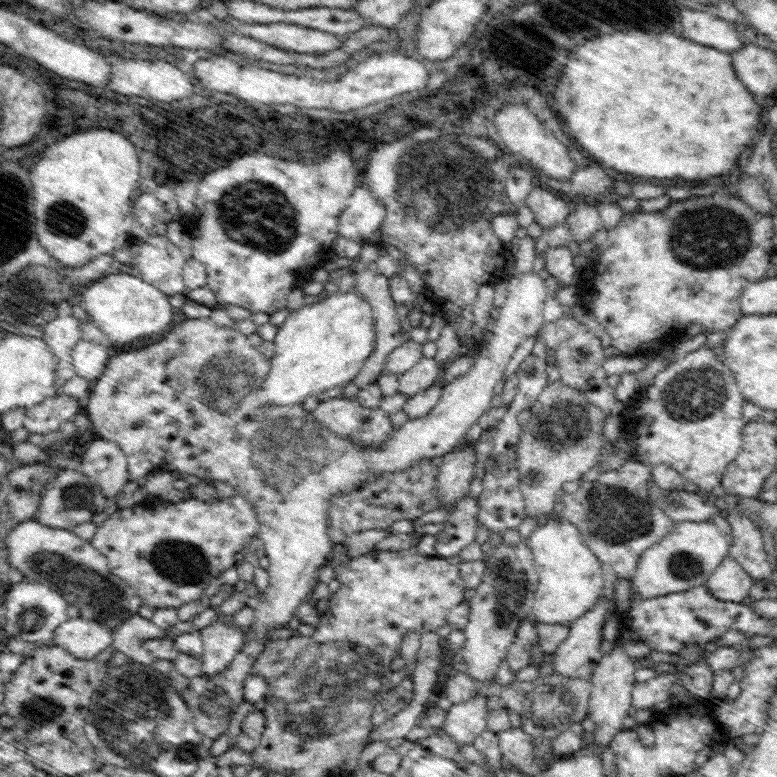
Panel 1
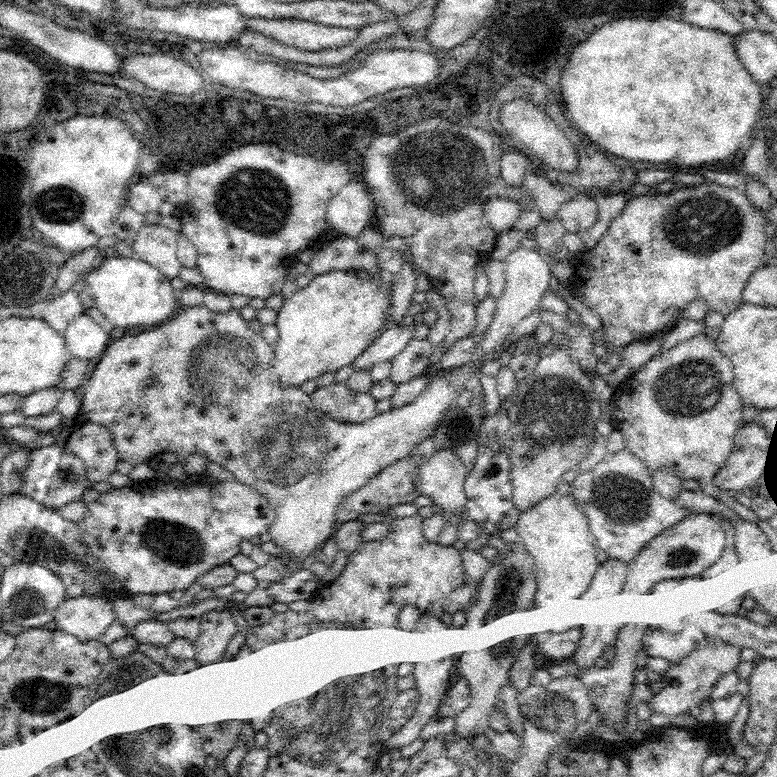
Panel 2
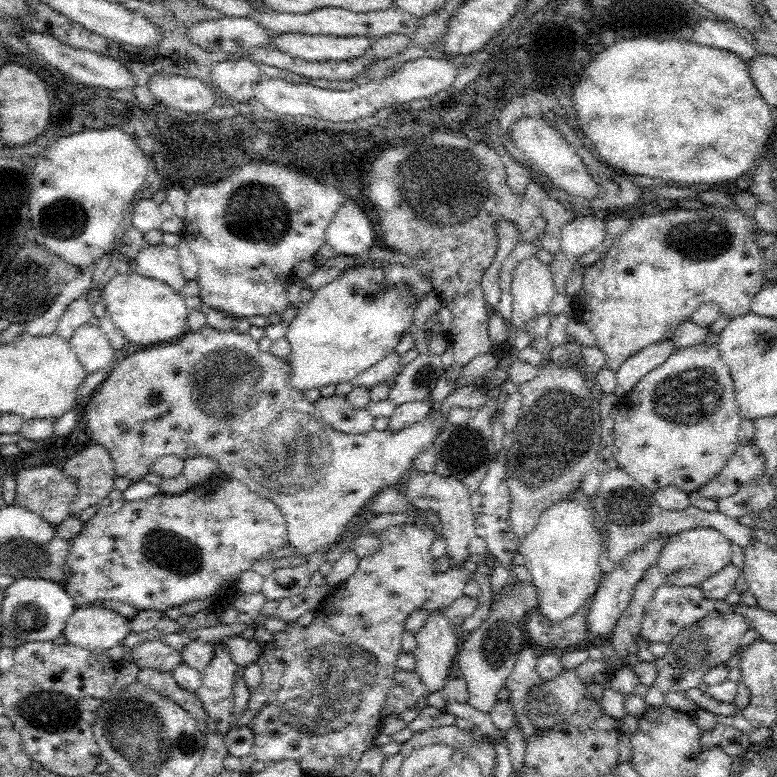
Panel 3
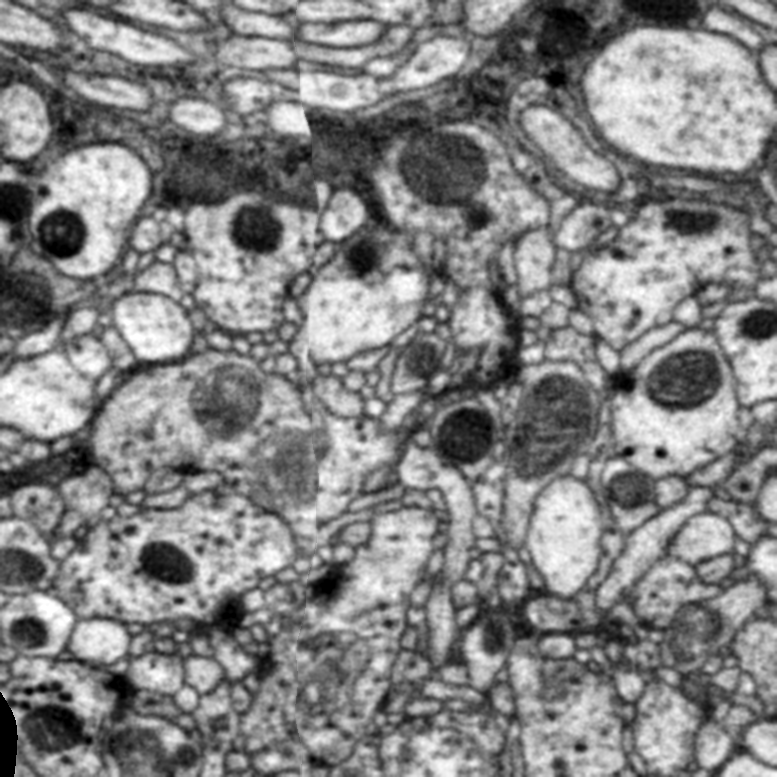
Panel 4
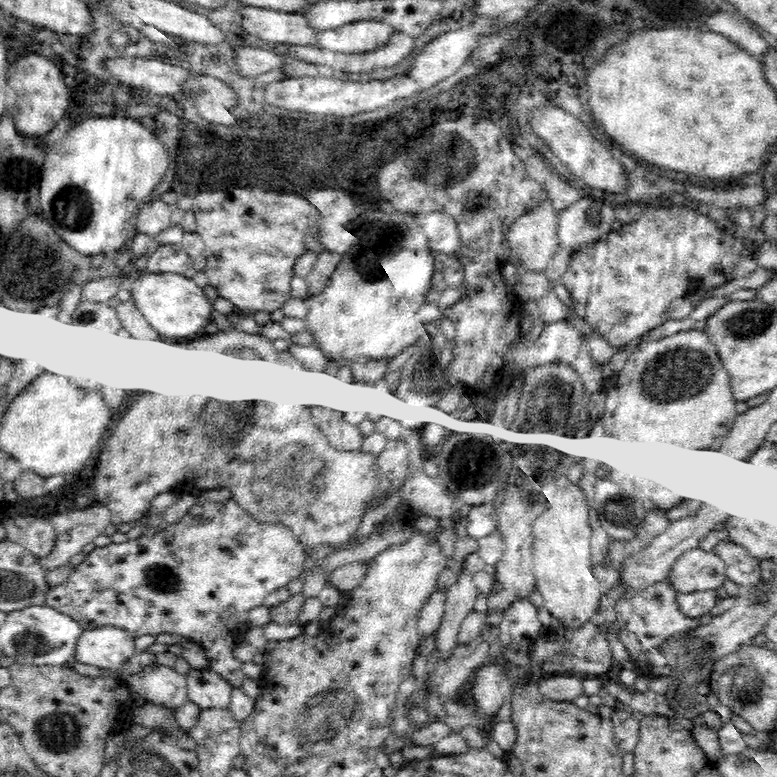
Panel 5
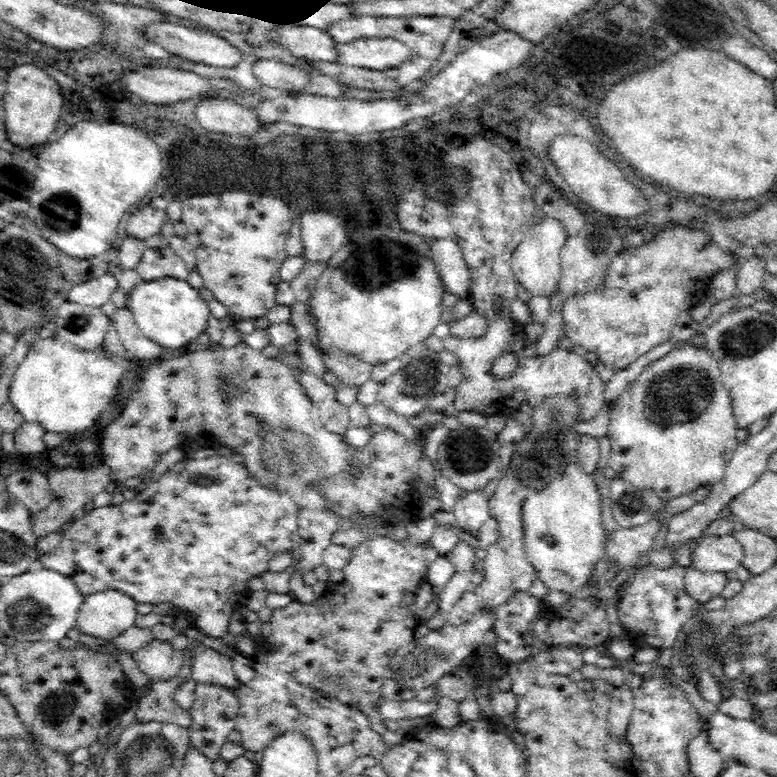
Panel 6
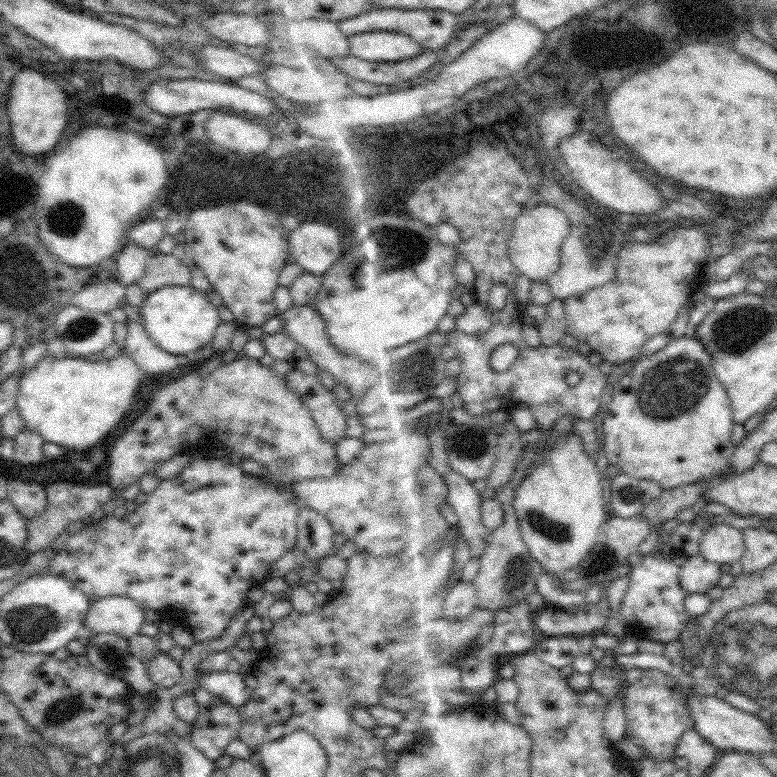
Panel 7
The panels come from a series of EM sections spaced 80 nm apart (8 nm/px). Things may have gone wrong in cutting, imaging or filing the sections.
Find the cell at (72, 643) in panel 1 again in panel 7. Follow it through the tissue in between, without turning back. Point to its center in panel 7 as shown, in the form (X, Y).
(122, 617)

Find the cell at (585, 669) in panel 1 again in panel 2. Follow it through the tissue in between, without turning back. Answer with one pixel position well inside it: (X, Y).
(601, 630)

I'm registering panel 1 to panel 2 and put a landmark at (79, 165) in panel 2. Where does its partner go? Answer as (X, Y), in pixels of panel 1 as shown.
(83, 180)

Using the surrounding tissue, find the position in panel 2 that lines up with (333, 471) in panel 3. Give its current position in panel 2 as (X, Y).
(330, 462)

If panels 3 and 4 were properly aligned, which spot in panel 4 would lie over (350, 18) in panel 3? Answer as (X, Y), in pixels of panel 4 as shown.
(350, 2)

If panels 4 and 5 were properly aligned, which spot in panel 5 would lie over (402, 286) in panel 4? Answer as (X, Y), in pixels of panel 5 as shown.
(400, 273)

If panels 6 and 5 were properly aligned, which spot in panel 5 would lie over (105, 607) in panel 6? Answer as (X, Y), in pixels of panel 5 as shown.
(107, 636)

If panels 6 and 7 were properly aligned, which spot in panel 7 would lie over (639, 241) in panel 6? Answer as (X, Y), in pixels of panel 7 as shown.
(637, 232)

